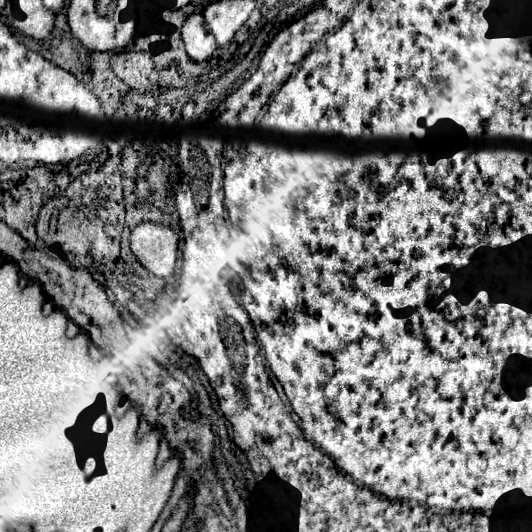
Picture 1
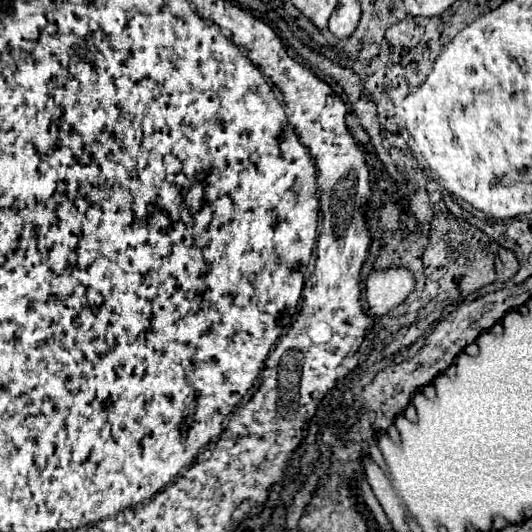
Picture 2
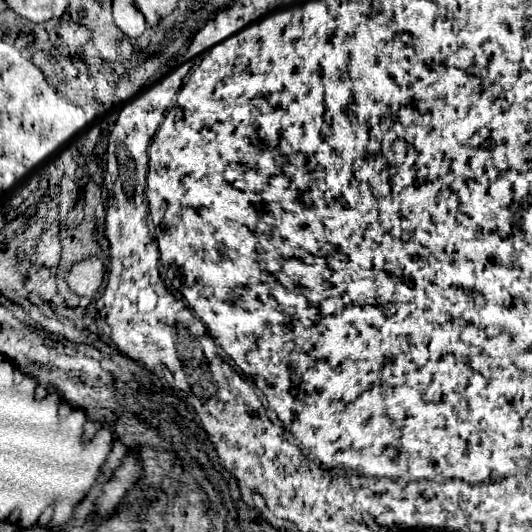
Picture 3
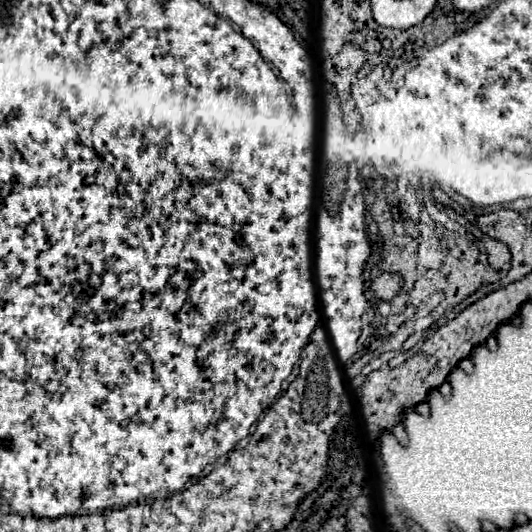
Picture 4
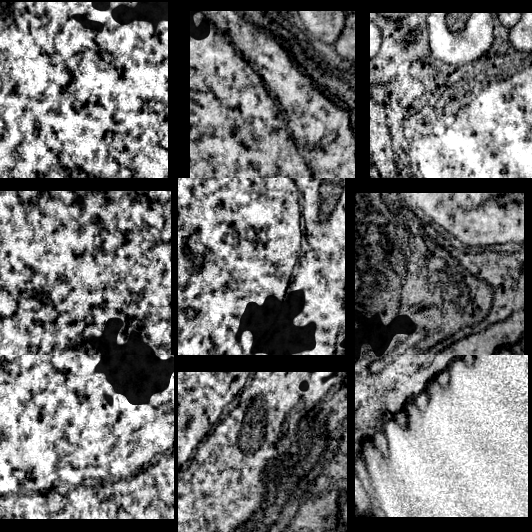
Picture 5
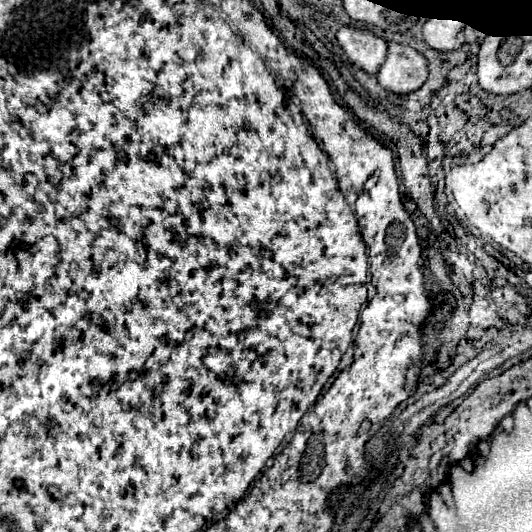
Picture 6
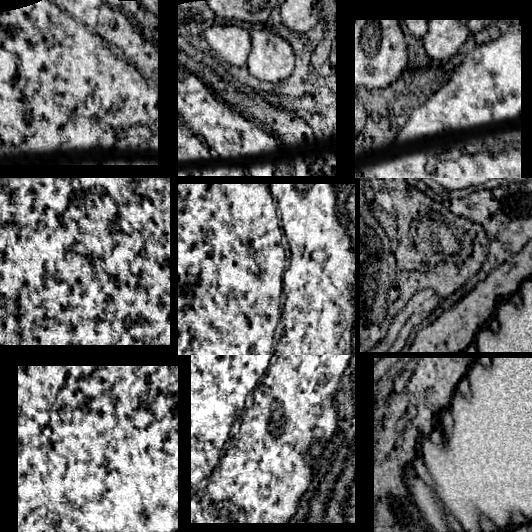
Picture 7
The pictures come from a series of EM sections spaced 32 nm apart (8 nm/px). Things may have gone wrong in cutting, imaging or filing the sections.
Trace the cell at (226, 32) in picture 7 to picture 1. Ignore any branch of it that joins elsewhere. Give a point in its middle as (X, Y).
(224, 17)

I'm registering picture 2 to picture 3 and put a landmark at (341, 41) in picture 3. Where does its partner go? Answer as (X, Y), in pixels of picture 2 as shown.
(122, 87)

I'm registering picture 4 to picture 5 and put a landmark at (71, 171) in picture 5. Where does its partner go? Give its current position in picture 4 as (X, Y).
(118, 171)

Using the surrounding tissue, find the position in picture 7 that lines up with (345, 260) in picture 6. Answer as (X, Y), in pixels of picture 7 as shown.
(255, 218)

